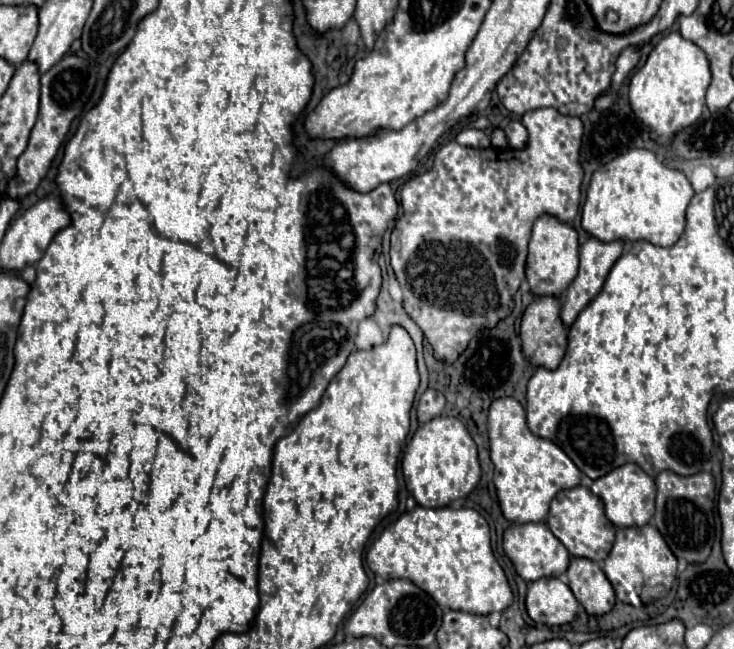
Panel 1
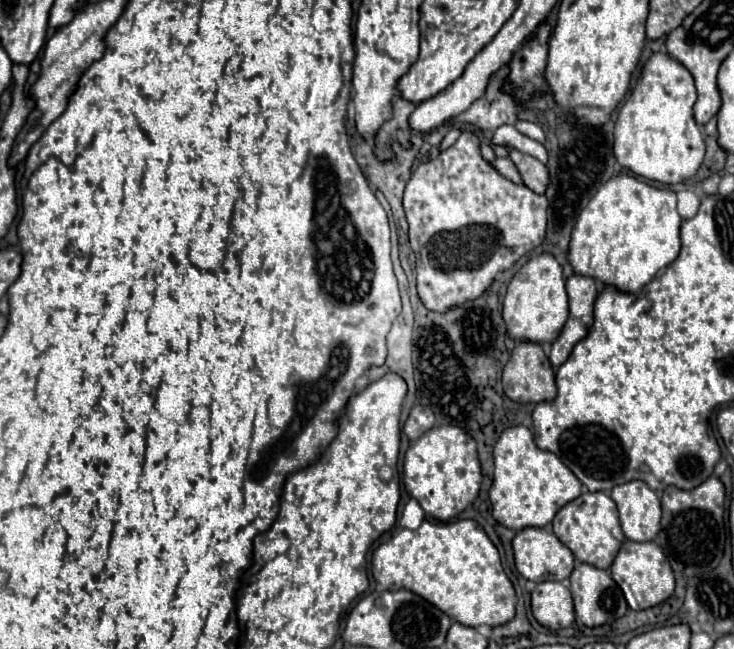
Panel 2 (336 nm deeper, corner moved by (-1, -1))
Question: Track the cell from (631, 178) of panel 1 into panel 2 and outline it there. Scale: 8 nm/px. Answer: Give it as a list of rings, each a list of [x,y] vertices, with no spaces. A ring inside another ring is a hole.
[[[629,174],[611,178],[581,210],[571,232],[567,262],[575,274],[621,288],[621,292],[639,292],[681,250],[681,216],[675,204],[677,198],[671,190],[653,188]]]

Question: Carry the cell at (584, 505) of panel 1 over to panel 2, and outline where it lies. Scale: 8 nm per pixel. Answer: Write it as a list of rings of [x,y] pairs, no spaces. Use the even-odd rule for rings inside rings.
[[[583,492],[579,498],[565,504],[555,514],[553,530],[555,530],[555,536],[575,554],[579,562],[585,562],[597,568],[609,568],[625,540],[619,524],[617,506],[611,500],[611,496],[605,492]]]

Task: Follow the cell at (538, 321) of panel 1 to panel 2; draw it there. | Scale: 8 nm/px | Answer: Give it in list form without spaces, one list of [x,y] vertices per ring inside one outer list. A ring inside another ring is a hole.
[[[515,344],[503,370],[503,390],[507,398],[519,404],[537,404],[557,396],[555,372],[539,344]]]

